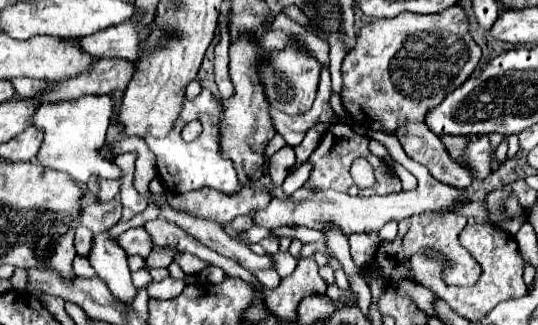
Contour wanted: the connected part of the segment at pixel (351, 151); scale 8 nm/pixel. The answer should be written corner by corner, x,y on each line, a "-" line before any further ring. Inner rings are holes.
336,122
336,124
330,124
330,128
322,134
320,138
320,144
316,146
316,150
310,154
308,162
312,164
312,172
310,172
310,178
306,180
304,188
308,190
326,190
326,188
332,188
332,190
338,190
338,192
346,192
346,194
360,194
358,186
352,182
350,178
350,164
354,158
358,158
360,154
366,154
366,148
368,148
368,138
366,136
360,136
352,130
350,124
346,122
-
328,142
332,144
332,148
328,150

